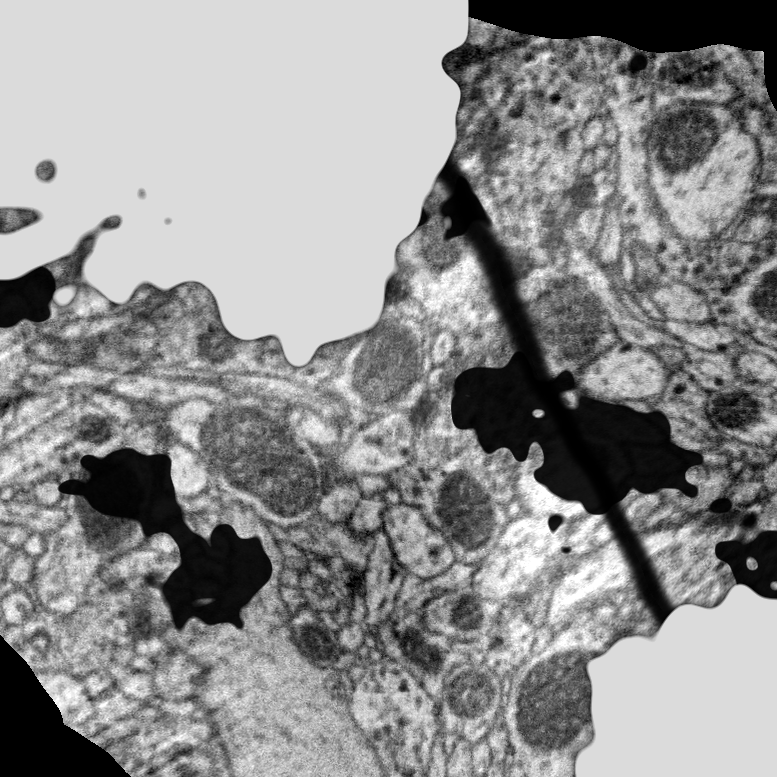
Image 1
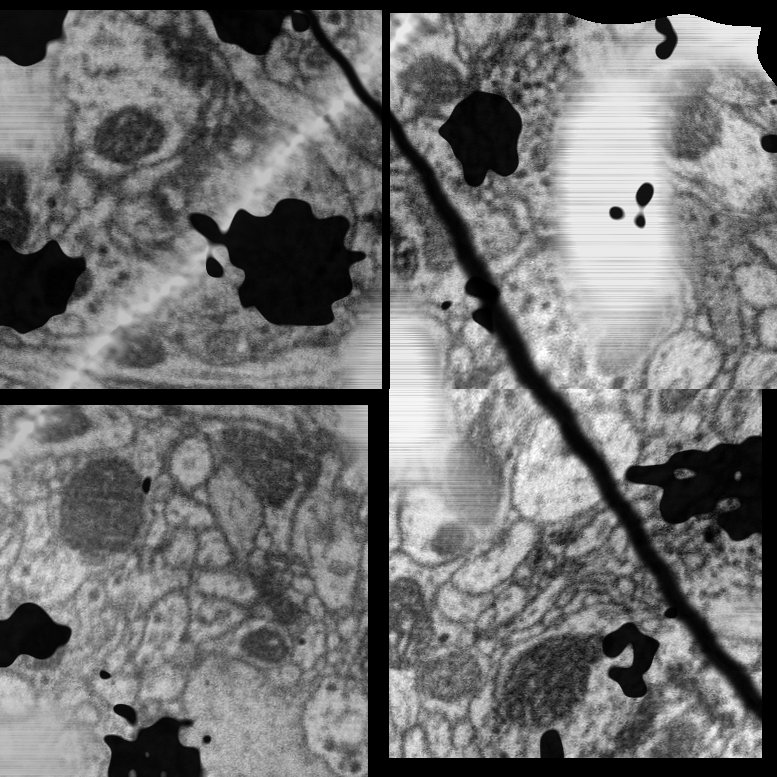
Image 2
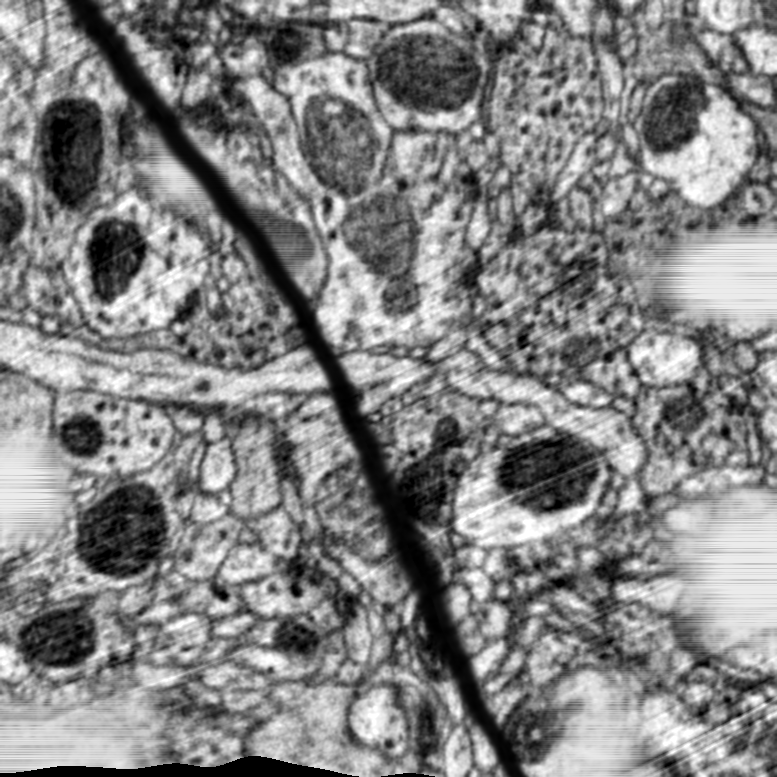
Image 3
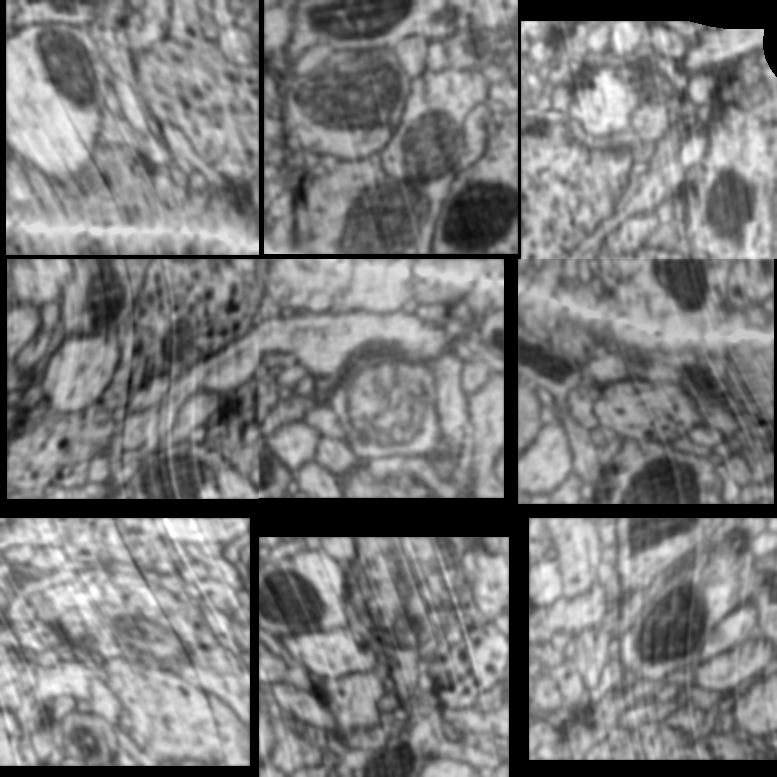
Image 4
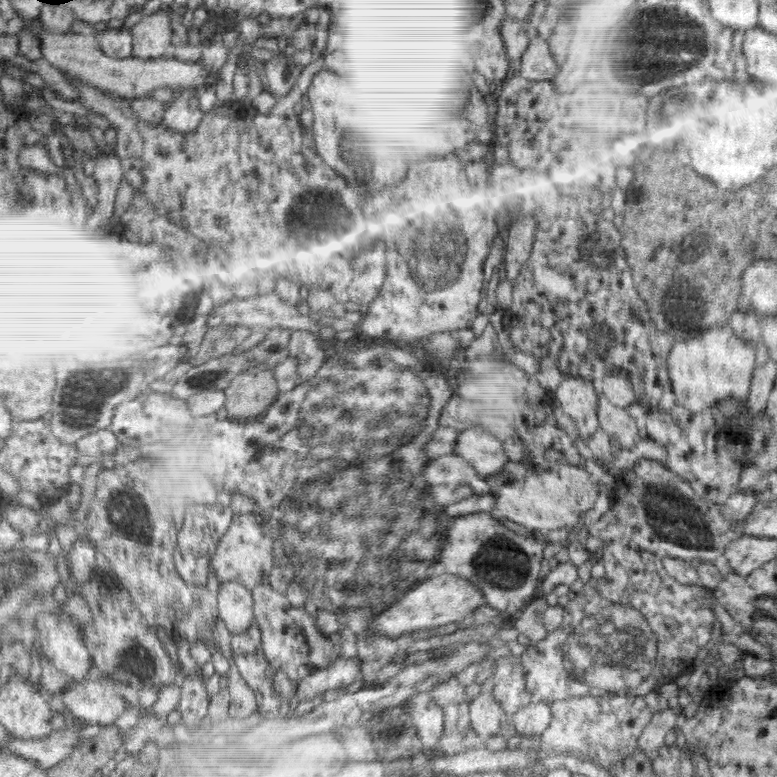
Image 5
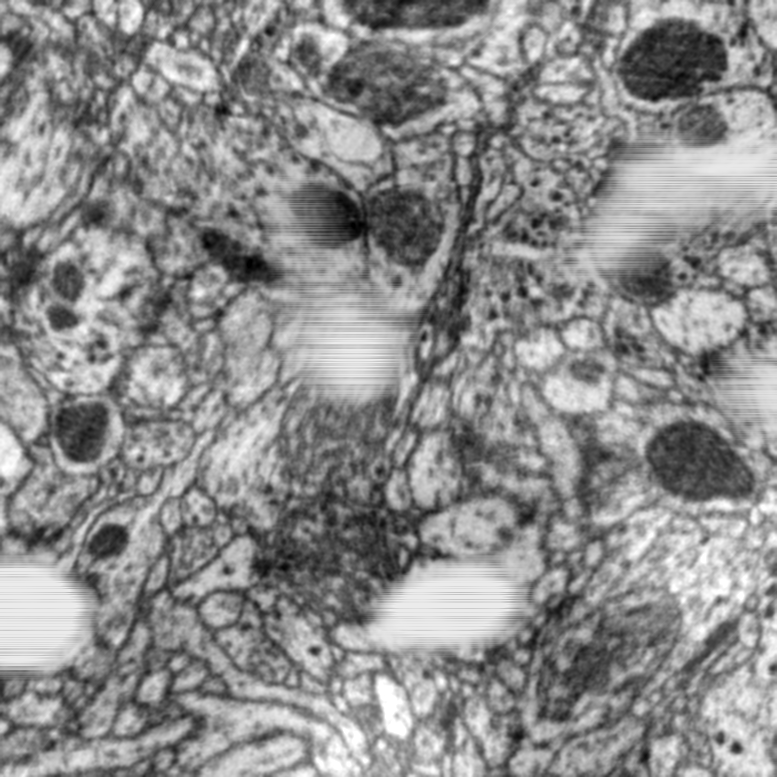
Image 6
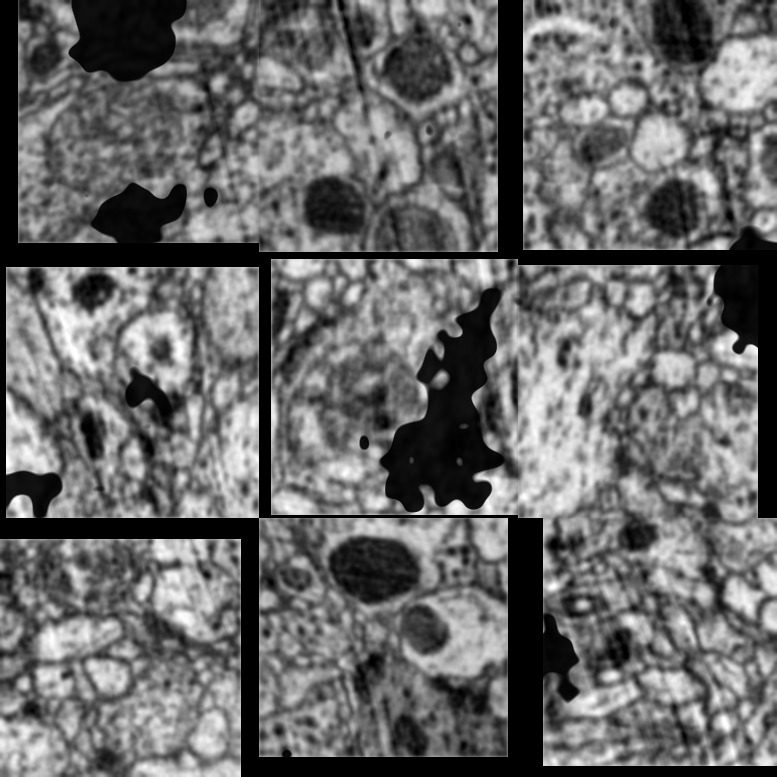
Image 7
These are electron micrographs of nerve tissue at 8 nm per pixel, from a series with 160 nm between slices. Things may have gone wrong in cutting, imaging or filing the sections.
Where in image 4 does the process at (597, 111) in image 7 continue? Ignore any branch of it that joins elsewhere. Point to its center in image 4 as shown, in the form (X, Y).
(196, 412)

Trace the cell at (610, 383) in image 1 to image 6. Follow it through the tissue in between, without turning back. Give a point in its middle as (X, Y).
(701, 318)

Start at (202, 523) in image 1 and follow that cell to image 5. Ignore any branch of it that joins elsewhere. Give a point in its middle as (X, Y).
(235, 605)

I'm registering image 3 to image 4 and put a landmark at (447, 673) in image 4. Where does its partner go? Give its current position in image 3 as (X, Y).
(345, 611)

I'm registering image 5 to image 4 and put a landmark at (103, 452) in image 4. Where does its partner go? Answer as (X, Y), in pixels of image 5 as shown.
(645, 451)

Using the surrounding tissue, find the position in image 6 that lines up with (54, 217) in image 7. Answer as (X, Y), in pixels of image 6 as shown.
(286, 512)

